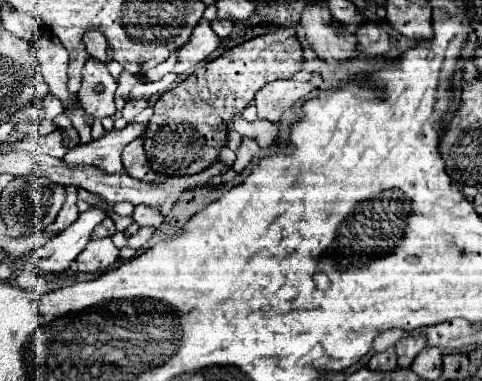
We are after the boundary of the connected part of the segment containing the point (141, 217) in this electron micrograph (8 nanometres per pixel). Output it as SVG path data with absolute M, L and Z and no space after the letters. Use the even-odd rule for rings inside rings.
M148 205L135 206L132 218L140 227L160 227L160 225L164 223L164 215L162 215L158 209L148 207Z

